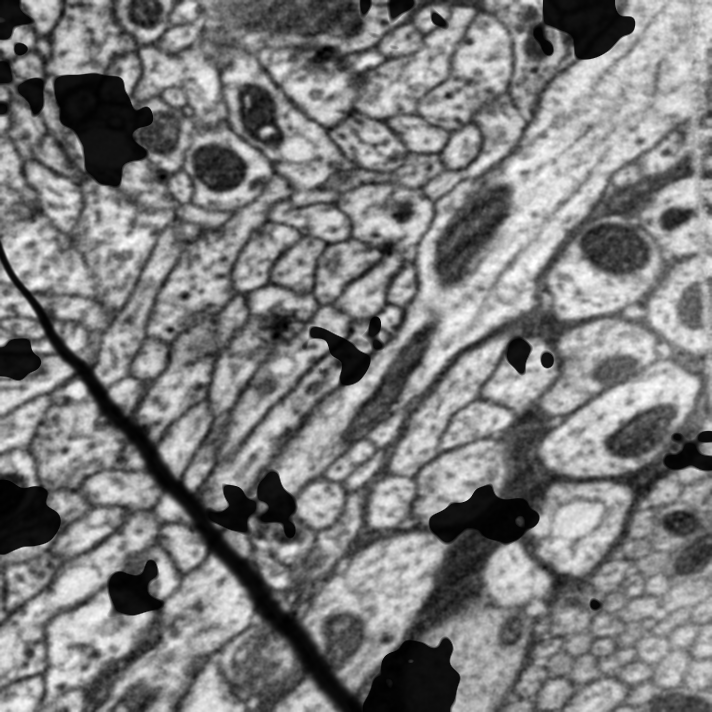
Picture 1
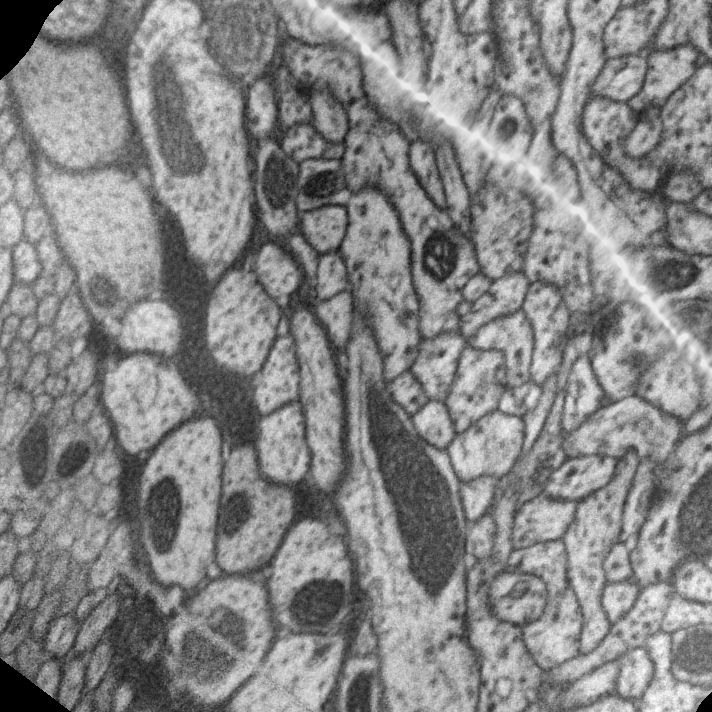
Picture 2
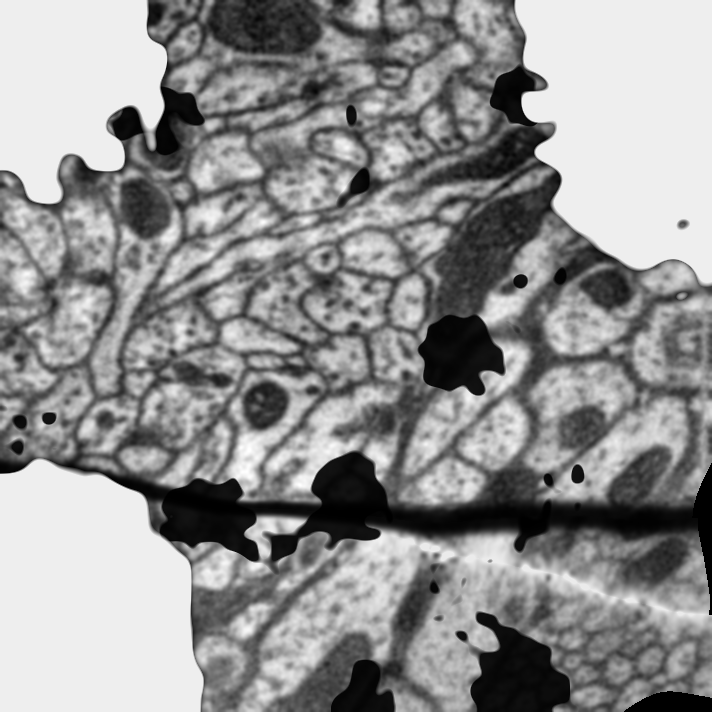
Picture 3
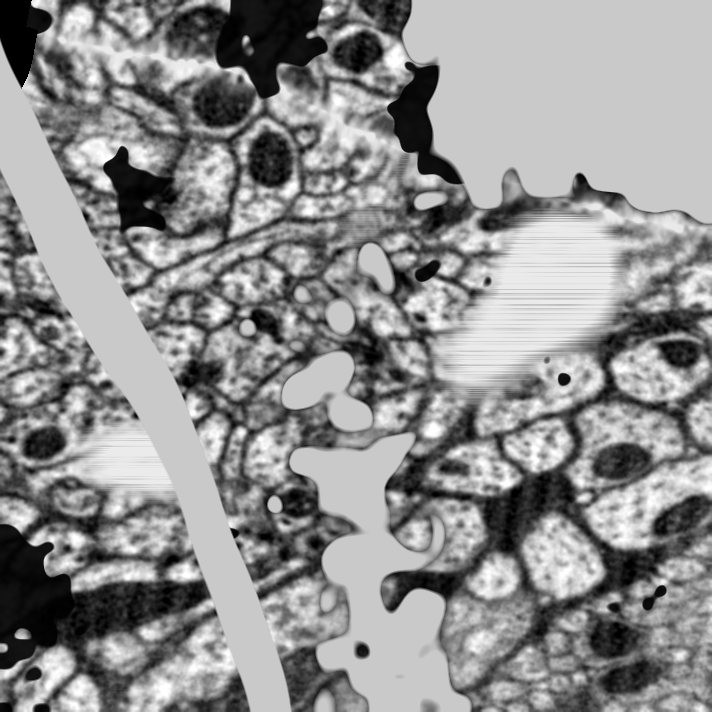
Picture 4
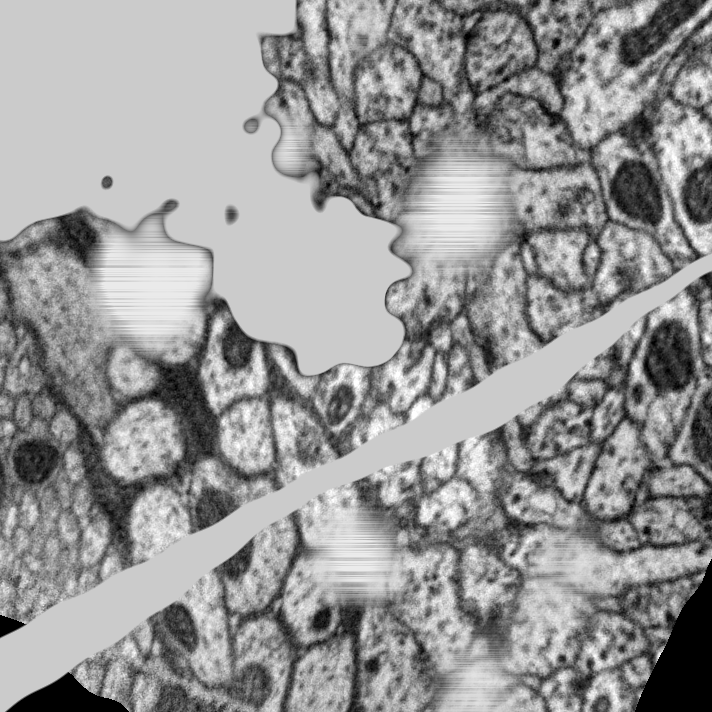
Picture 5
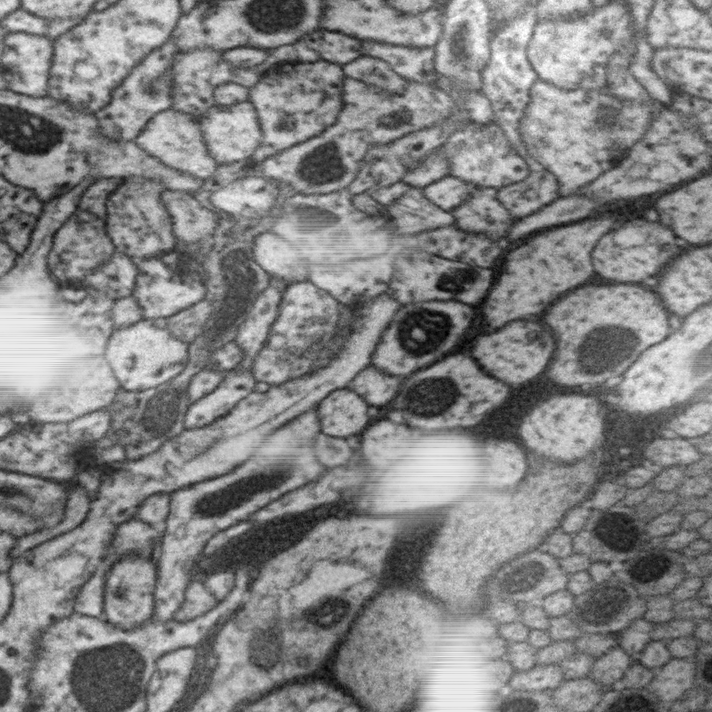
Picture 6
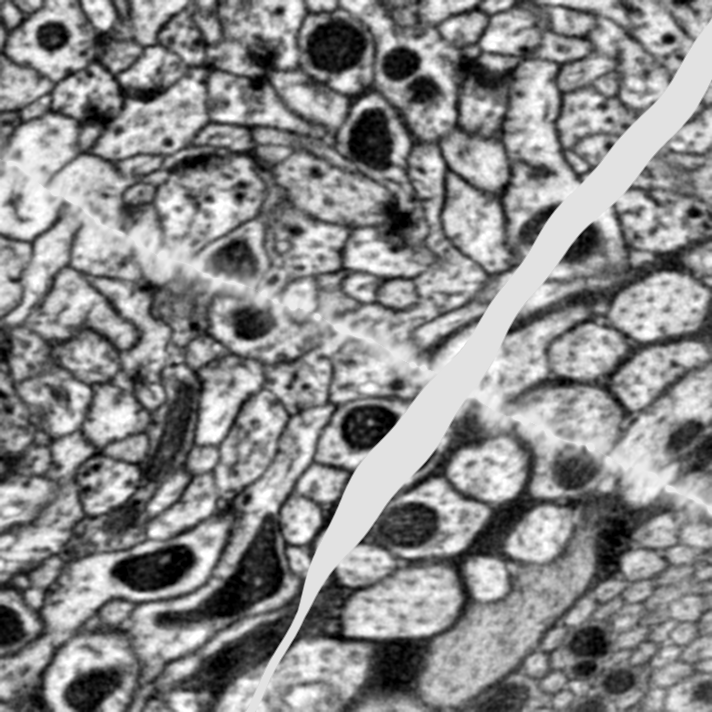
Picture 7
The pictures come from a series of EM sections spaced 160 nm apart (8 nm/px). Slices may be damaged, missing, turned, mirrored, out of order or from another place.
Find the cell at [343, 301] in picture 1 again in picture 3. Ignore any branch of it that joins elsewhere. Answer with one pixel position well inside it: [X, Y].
[345, 360]

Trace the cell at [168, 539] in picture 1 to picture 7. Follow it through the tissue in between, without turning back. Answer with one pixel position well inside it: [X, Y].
[228, 382]

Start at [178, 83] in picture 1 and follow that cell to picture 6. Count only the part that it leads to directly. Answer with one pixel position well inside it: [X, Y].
[232, 133]

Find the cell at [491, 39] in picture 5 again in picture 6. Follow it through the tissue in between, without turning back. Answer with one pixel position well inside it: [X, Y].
[81, 244]

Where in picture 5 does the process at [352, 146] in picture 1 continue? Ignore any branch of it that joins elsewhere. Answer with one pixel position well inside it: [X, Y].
[605, 414]

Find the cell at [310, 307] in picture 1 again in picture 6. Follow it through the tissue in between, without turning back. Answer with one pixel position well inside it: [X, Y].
[279, 258]

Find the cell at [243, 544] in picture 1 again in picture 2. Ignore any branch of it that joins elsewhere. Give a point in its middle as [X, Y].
[329, 119]

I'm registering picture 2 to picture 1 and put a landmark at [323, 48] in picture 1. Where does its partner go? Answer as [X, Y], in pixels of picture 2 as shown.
[658, 519]

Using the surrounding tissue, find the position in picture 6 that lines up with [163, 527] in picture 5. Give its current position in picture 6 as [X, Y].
[645, 393]

